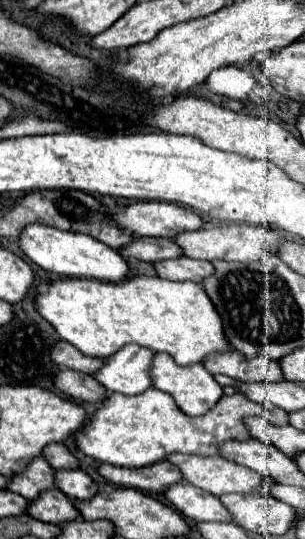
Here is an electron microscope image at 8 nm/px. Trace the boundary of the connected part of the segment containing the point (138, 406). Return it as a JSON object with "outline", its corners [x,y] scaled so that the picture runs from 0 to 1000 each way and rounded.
{"outline":[[[505,718],[472,725],[459,737],[361,729],[361,737],[348,737],[348,744],[315,759],[308,774],[275,788],[275,800],[249,803],[249,822],[269,840],[328,859],[466,870],[518,855],[544,855],[557,840],[721,848],[721,826],[734,818],[826,814],[807,792],[807,774],[866,774],[879,785],[918,792],[944,788],[944,766],[931,759],[852,751],[793,737],[793,729],[728,737],[669,774],[616,774],[590,763],[564,733]]]}

